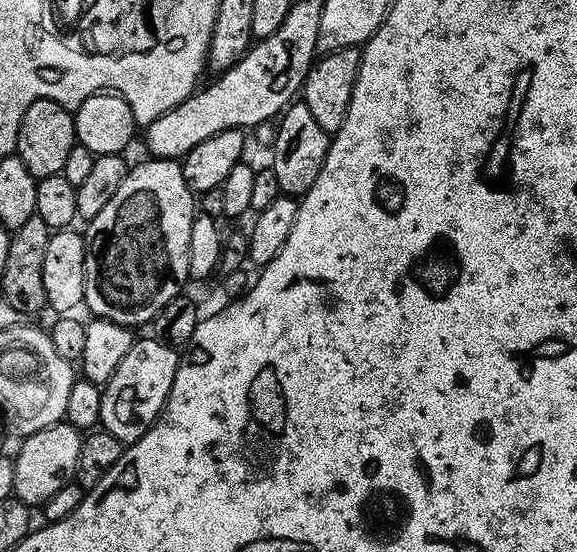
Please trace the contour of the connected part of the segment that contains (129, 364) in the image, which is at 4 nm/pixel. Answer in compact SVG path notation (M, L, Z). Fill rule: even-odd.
M159 338L146 339L136 339L131 343L125 358L121 358L121 362L117 362L117 370L113 370L107 383L102 385L99 397L99 424L102 431L113 434L118 440L124 442L138 440L155 423L167 400L169 390L173 386L173 378L177 374L177 366L179 365L180 353L170 343L162 344L165 342Z

